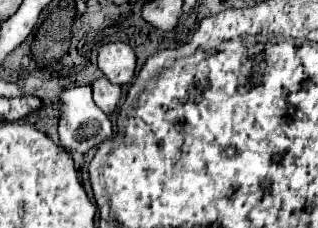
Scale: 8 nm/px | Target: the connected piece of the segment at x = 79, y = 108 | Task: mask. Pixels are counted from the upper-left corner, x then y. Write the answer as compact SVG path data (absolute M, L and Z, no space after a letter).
M89 85L63 91L61 101L63 101L63 107L61 107L61 121L59 121L59 141L67 151L87 153L89 149L115 137L111 119L93 103L93 93Z

